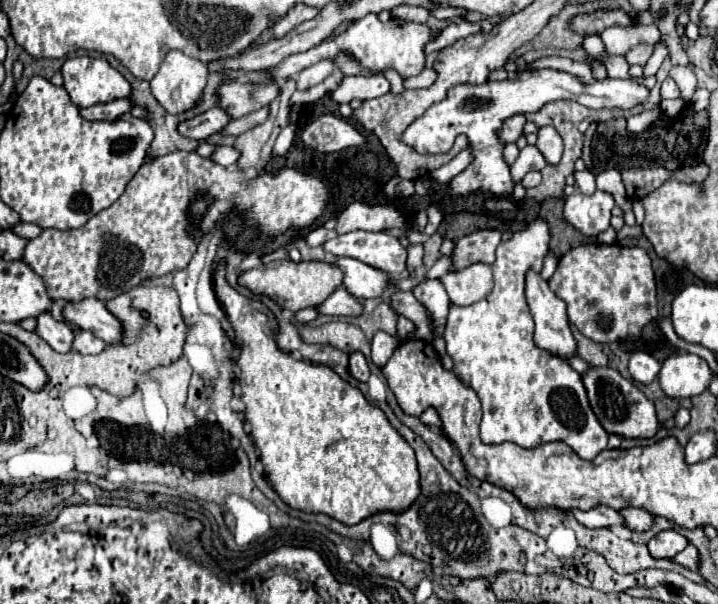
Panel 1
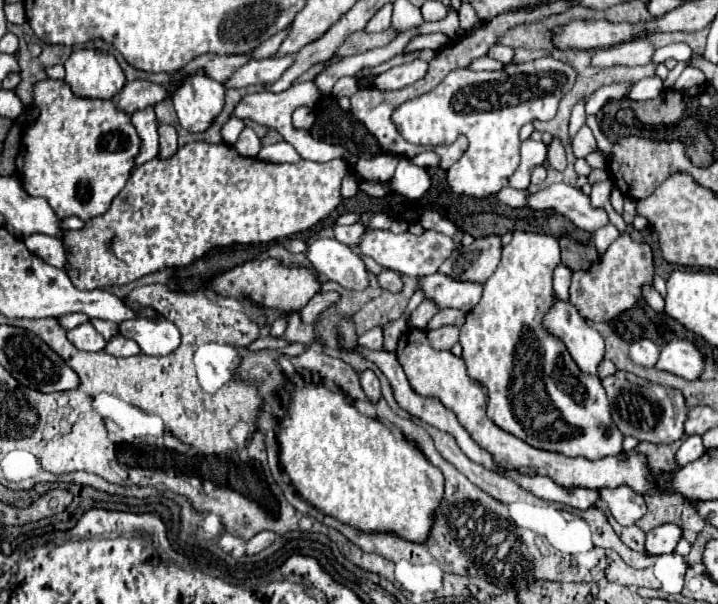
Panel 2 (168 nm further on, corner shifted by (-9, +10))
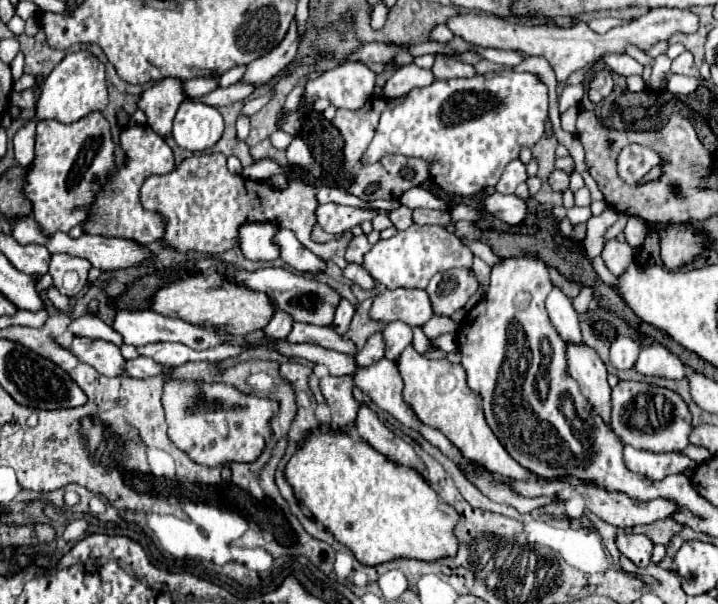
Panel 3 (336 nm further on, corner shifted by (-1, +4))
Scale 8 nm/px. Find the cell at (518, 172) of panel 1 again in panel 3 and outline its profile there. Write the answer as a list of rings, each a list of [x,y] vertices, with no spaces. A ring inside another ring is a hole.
[[[514,160],[514,162],[510,162],[510,164],[506,166],[500,182],[496,184],[496,190],[498,190],[500,194],[514,194],[516,186],[518,186],[520,182],[526,182],[526,178],[528,178],[528,176],[526,176],[526,166],[524,166],[520,160]]]

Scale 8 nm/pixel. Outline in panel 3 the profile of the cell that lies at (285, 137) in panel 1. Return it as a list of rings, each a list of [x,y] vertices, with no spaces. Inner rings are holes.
[[[270,158],[254,162],[252,166],[244,168],[244,172],[242,172],[242,176],[250,178],[250,180],[262,180],[262,178],[268,178],[268,176],[274,176],[274,174],[280,174],[280,166]]]

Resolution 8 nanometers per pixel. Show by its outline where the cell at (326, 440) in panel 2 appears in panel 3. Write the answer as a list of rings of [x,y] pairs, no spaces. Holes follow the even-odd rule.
[[[316,430],[310,434],[292,460],[286,466],[286,480],[294,488],[296,498],[302,506],[306,506],[312,516],[324,524],[334,538],[348,546],[358,562],[364,566],[384,564],[396,558],[412,558],[434,562],[440,558],[454,558],[458,554],[458,538],[454,528],[460,520],[458,512],[440,500],[440,496],[430,488],[430,484],[414,470],[388,462],[380,452],[376,452],[370,444],[350,434],[328,434],[324,430]]]

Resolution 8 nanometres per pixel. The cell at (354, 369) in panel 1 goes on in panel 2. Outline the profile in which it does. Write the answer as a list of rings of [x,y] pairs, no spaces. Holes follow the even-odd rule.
[[[362,370],[362,374],[360,374],[360,384],[362,384],[366,396],[368,396],[372,402],[376,402],[376,400],[380,398],[380,380],[378,380],[378,376],[376,376],[372,370]]]

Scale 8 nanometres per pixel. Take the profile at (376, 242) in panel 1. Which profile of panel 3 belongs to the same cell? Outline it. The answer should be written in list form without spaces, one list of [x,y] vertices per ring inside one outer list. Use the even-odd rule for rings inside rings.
[[[412,224],[408,230],[398,232],[388,240],[378,240],[372,250],[364,256],[364,268],[384,288],[426,288],[430,278],[446,268],[468,268],[472,270],[472,250],[460,242],[444,226],[418,226]]]

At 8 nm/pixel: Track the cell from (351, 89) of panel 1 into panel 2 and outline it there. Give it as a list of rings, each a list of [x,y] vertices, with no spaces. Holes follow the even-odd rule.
[[[416,58],[416,60],[408,62],[408,64],[400,64],[396,68],[390,68],[388,72],[378,74],[372,80],[358,78],[358,86],[360,88],[374,86],[378,90],[398,90],[398,88],[404,88],[404,86],[414,84],[416,80],[424,78],[426,76],[426,70],[428,70],[428,62]]]

